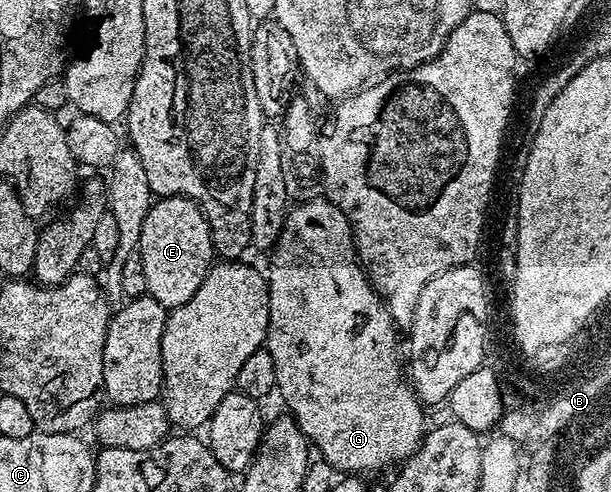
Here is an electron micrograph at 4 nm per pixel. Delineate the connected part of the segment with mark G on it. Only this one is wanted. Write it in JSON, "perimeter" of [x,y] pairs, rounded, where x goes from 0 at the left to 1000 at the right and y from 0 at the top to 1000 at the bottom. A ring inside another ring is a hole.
{"perimeter":[[[524,402],[524,407],[502,407],[475,425],[470,449],[463,461],[463,474],[457,478],[444,520],[444,547],[435,547],[437,587],[440,589],[440,663],[437,665],[437,689],[434,705],[437,717],[447,728],[447,744],[453,744],[453,768],[450,785],[455,803],[463,803],[470,819],[468,835],[478,854],[488,862],[489,872],[502,886],[504,896],[519,913],[520,925],[535,935],[548,955],[561,963],[601,963],[594,959],[620,959],[638,943],[658,945],[686,911],[696,884],[692,870],[692,835],[696,823],[681,805],[679,791],[669,778],[663,762],[663,740],[653,734],[653,683],[655,669],[648,667],[637,630],[627,618],[625,606],[601,565],[601,555],[591,543],[591,530],[584,518],[584,496],[578,486],[578,465],[568,439],[543,407]]]}

